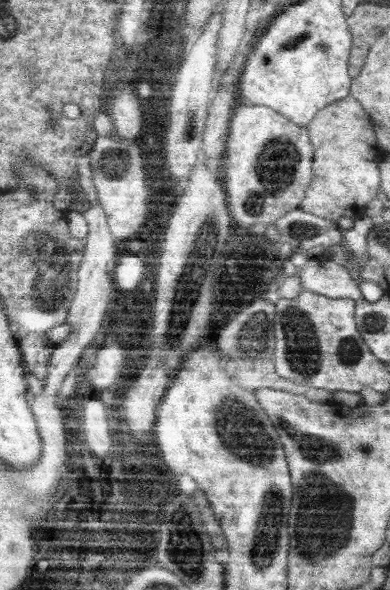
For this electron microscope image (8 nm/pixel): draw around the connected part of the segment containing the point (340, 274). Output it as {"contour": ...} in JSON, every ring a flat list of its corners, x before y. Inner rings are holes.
{"contour":[[309,258,296,275,303,289,322,294,327,298,350,298,354,302,362,298,358,284,350,277,348,270,331,259,321,262,317,258]]}

